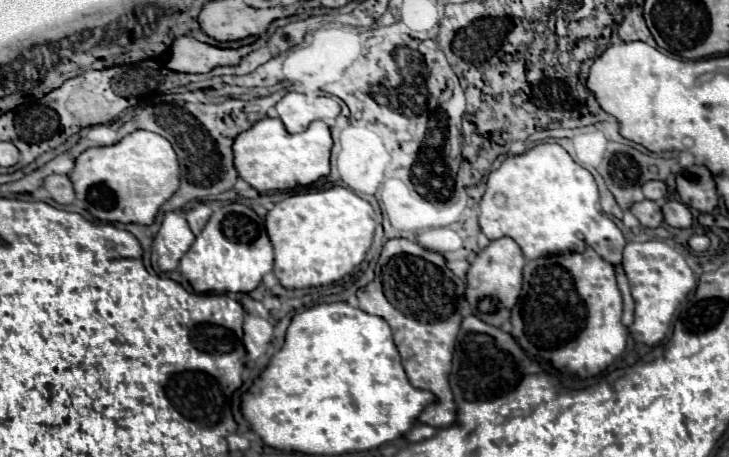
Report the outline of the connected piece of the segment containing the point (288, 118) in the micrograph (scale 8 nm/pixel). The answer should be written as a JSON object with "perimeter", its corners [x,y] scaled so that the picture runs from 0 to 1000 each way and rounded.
{"perimeter":[[[395,201],[379,228],[379,245],[390,280],[398,293],[406,293],[406,289],[417,289],[431,263],[458,263],[466,249],[466,232],[453,210],[425,214],[420,206]]]}

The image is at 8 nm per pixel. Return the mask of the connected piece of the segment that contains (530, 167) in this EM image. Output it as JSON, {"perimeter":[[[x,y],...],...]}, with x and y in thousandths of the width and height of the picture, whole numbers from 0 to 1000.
{"perimeter":[[[746,311],[746,315],[733,319],[722,337],[694,346],[683,372],[672,376],[669,398],[667,398],[667,420],[658,442],[661,442],[661,451],[658,451],[656,490],[658,490],[658,503],[664,508],[664,516],[669,525],[683,525],[689,516],[702,521],[713,538],[722,569],[771,556],[776,547],[793,551],[793,547],[801,547],[801,534],[807,534],[831,573],[850,578],[853,547],[859,534],[856,512],[829,464],[823,464],[818,455],[818,451],[823,451],[823,438],[820,438],[820,411],[818,411],[812,381],[804,368],[793,363],[782,346],[782,337],[763,311],[760,315]]]}

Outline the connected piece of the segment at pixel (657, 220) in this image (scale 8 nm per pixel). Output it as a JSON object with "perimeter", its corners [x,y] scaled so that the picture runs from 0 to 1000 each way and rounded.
{"perimeter":[[[881,438],[881,442],[872,442],[867,446],[864,464],[875,477],[875,486],[886,499],[903,499],[908,486],[911,486],[911,473],[905,464],[905,451],[894,438]]]}

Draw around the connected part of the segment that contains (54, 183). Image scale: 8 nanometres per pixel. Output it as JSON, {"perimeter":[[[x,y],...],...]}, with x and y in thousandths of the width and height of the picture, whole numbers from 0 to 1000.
{"perimeter":[[[71,381],[60,394],[60,411],[69,420],[71,438],[80,446],[99,446],[102,442],[102,416],[93,385]]]}

